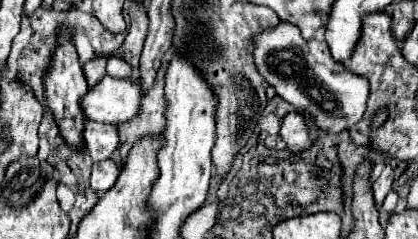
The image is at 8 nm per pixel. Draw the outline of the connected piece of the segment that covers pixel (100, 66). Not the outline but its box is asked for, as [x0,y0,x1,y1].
[87,58,107,86]

